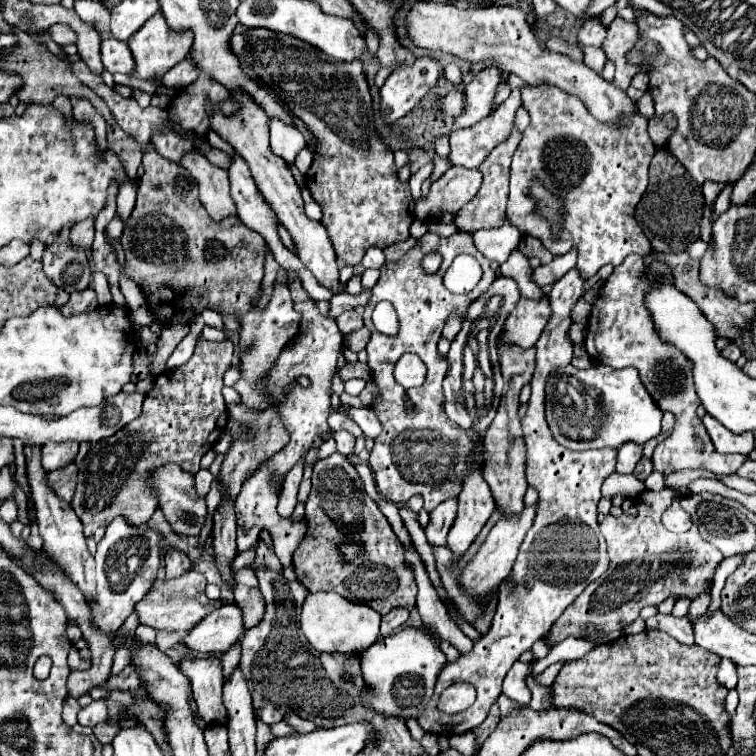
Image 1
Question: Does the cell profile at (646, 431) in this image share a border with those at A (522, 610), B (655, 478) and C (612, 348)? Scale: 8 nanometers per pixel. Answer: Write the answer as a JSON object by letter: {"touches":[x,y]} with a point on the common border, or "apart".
{"A":{"touches":[560,443]},"B":"apart","C":{"touches":[639,379]}}

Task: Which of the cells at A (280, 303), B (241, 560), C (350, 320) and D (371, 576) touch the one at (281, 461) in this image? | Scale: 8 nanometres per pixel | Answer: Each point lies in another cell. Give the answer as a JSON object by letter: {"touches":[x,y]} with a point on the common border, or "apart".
{"A":{"touches":[285,344]},"B":{"touches":[249,548]},"C":{"touches":[338,328]},"D":{"touches":[301,540]}}

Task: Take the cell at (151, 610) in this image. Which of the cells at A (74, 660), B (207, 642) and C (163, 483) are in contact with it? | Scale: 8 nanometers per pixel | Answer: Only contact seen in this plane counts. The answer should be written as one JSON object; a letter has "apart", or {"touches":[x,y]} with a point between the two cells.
{"A":"apart","B":{"touches":[205,616]},"C":"apart"}

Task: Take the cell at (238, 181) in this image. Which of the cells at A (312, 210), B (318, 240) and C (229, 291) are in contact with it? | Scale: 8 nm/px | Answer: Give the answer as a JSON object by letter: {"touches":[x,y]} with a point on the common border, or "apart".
{"A":"apart","B":{"touches":[257,186]},"C":{"touches":[252,229]}}

